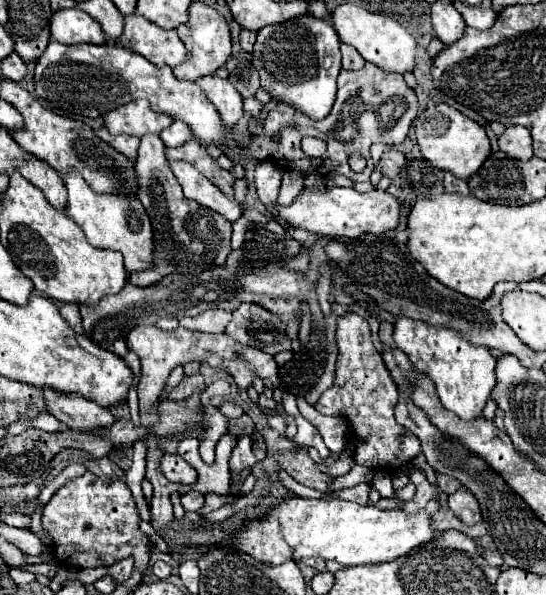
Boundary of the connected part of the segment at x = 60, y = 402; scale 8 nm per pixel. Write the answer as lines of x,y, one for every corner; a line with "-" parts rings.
38,388
46,410
74,430
90,430
98,426
112,426
114,416
108,408
98,406
92,400
86,400
78,394
62,394
50,388

